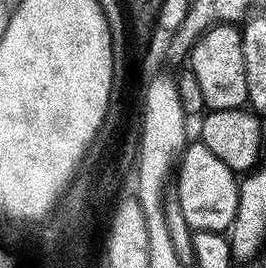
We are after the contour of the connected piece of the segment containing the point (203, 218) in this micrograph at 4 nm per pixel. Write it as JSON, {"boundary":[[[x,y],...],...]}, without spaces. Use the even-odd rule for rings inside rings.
{"boundary":[[[202,143],[190,144],[186,148],[179,162],[180,173],[177,201],[190,228],[198,233],[228,234],[239,211],[241,187],[238,174],[230,170],[223,160],[217,159]],[[213,217],[217,217],[217,221],[213,221]]]}

